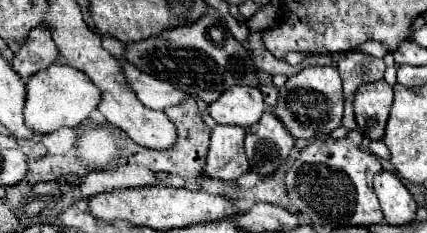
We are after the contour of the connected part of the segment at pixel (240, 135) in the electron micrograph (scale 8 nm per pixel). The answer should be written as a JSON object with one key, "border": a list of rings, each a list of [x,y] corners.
{"border":[[[216,126],[210,136],[210,148],[206,154],[204,176],[218,180],[238,180],[248,172],[248,160],[244,154],[244,128]]]}

